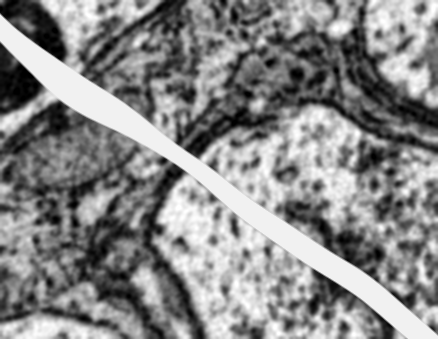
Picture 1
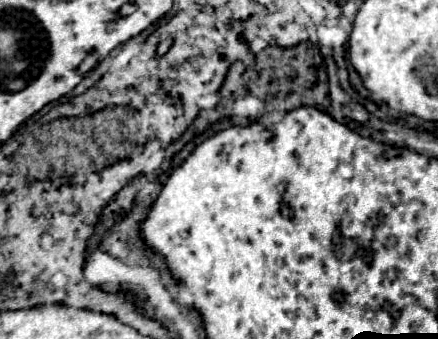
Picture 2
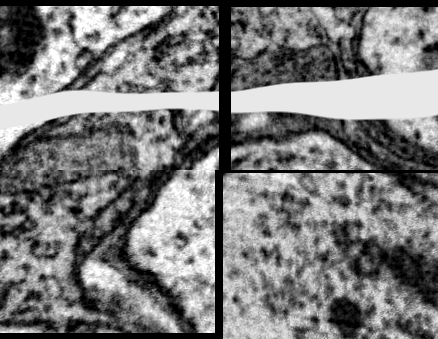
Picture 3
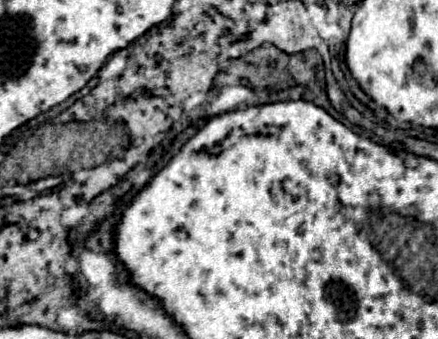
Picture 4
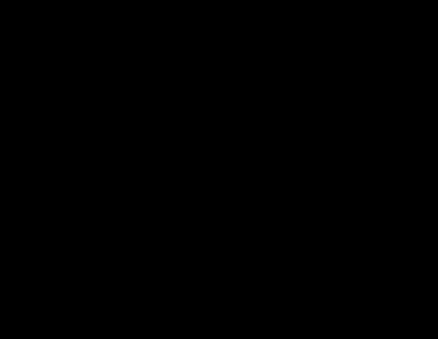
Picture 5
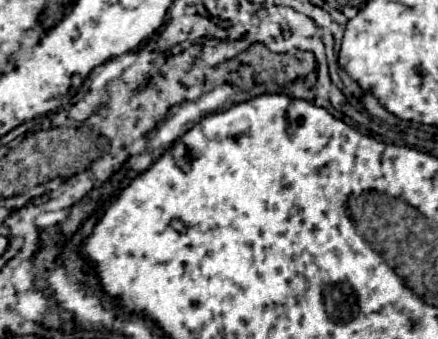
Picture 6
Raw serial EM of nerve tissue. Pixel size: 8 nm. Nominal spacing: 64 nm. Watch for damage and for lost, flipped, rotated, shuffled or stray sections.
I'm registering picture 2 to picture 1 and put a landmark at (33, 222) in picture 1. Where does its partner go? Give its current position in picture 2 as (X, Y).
(44, 209)

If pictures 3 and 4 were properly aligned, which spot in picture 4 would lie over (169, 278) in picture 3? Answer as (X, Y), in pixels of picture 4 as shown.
(171, 276)

